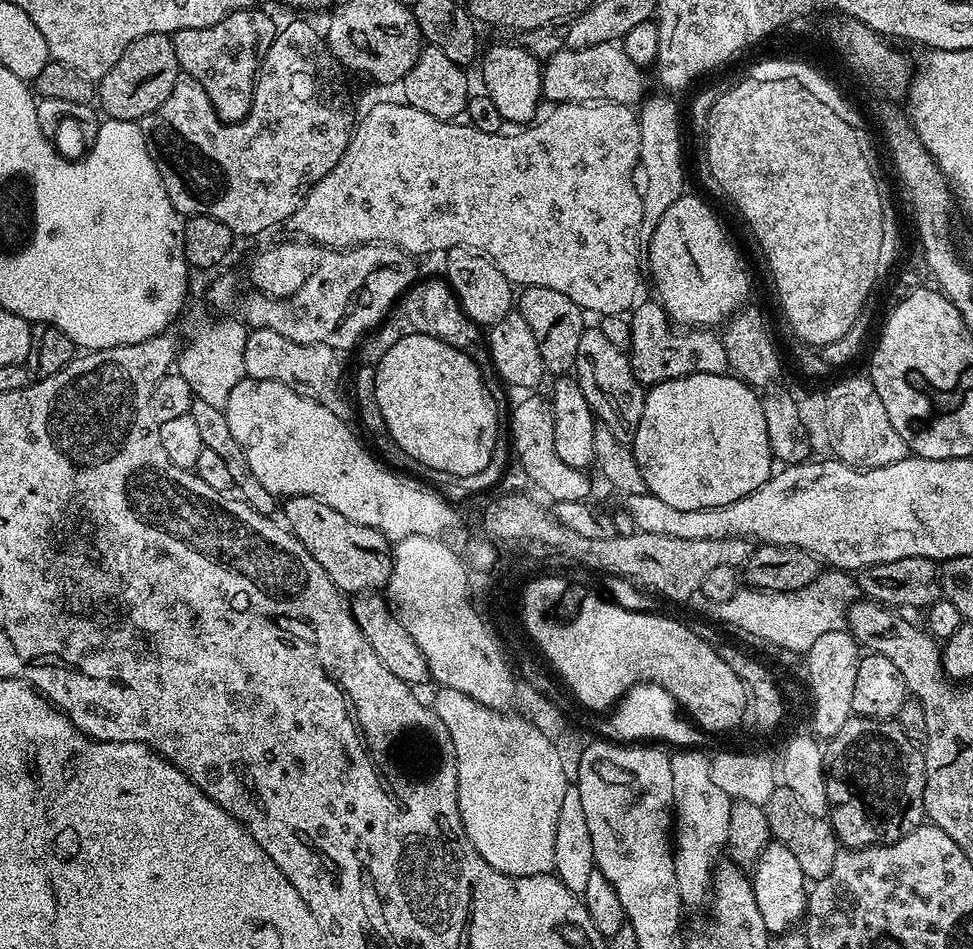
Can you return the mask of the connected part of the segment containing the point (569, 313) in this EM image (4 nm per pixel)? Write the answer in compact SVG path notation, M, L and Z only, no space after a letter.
M528 286L518 296L518 311L526 318L526 326L530 326L530 334L534 334L534 342L538 342L538 354L542 354L545 369L553 377L571 373L576 367L578 358L578 341L586 327L585 313L566 294L558 294L558 290L550 290L546 286Z

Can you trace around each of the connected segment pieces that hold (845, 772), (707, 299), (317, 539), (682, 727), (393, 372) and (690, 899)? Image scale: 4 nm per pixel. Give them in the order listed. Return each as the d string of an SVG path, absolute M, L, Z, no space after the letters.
M853 714L850 719L838 730L836 736L831 737L829 746L826 748L826 772L830 779L826 784L826 804L830 809L830 823L836 832L837 841L845 849L868 848L871 844L892 844L900 840L906 834L910 834L915 828L919 828L925 823L926 813L924 811L924 787L926 786L926 770L924 769L924 754L918 747L917 741L906 736L906 730L895 720L871 720L868 716L858 716Z
M680 196L662 214L646 252L646 268L652 271L652 284L656 287L655 299L667 312L669 321L685 329L715 329L749 303L748 272L711 206L696 196Z
M290 496L282 504L283 523L289 532L293 532L310 550L314 562L326 570L330 582L339 588L341 593L372 594L383 589L392 573L392 554L390 541L383 532L358 522L350 522L343 514L338 514L326 502L316 496Z
M635 684L626 695L617 701L608 715L610 715L608 722L601 724L599 733L613 743L664 742L660 740L666 740L674 744L672 746L676 748L700 748L704 746L702 744L710 740L709 735L702 728L682 715L682 710L673 696L657 684Z
M413 334L394 343L394 346L391 346L390 350L382 356L381 360L374 364L376 370L378 410L381 411L381 416L387 428L386 436L392 439L399 448L406 450L406 454L410 454L410 458L414 458L418 463L426 466L433 473L445 472L449 478L469 476L470 474L478 474L478 470L486 470L486 466L497 455L496 439L500 436L500 416L496 413L496 400L488 393L488 388L484 385L484 376L480 373L479 366L468 356L471 355L469 355L467 351L450 346L446 342L442 342L433 336Z
M676 750L668 758L674 778L674 874L680 903L684 906L700 904L709 897L716 858L725 851L730 828L733 799L710 778L712 761L702 753L700 750Z

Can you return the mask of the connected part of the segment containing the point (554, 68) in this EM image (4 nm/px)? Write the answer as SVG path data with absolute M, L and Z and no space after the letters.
M615 43L595 44L589 48L578 49L565 47L547 57L540 77L540 90L543 99L553 100L551 103L556 106L563 103L596 102L601 98L610 104L632 106L645 95L643 94L644 74L646 74L645 69L636 65L626 55L623 47Z

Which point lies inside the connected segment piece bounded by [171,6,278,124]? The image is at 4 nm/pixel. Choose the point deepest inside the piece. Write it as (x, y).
(224, 59)

